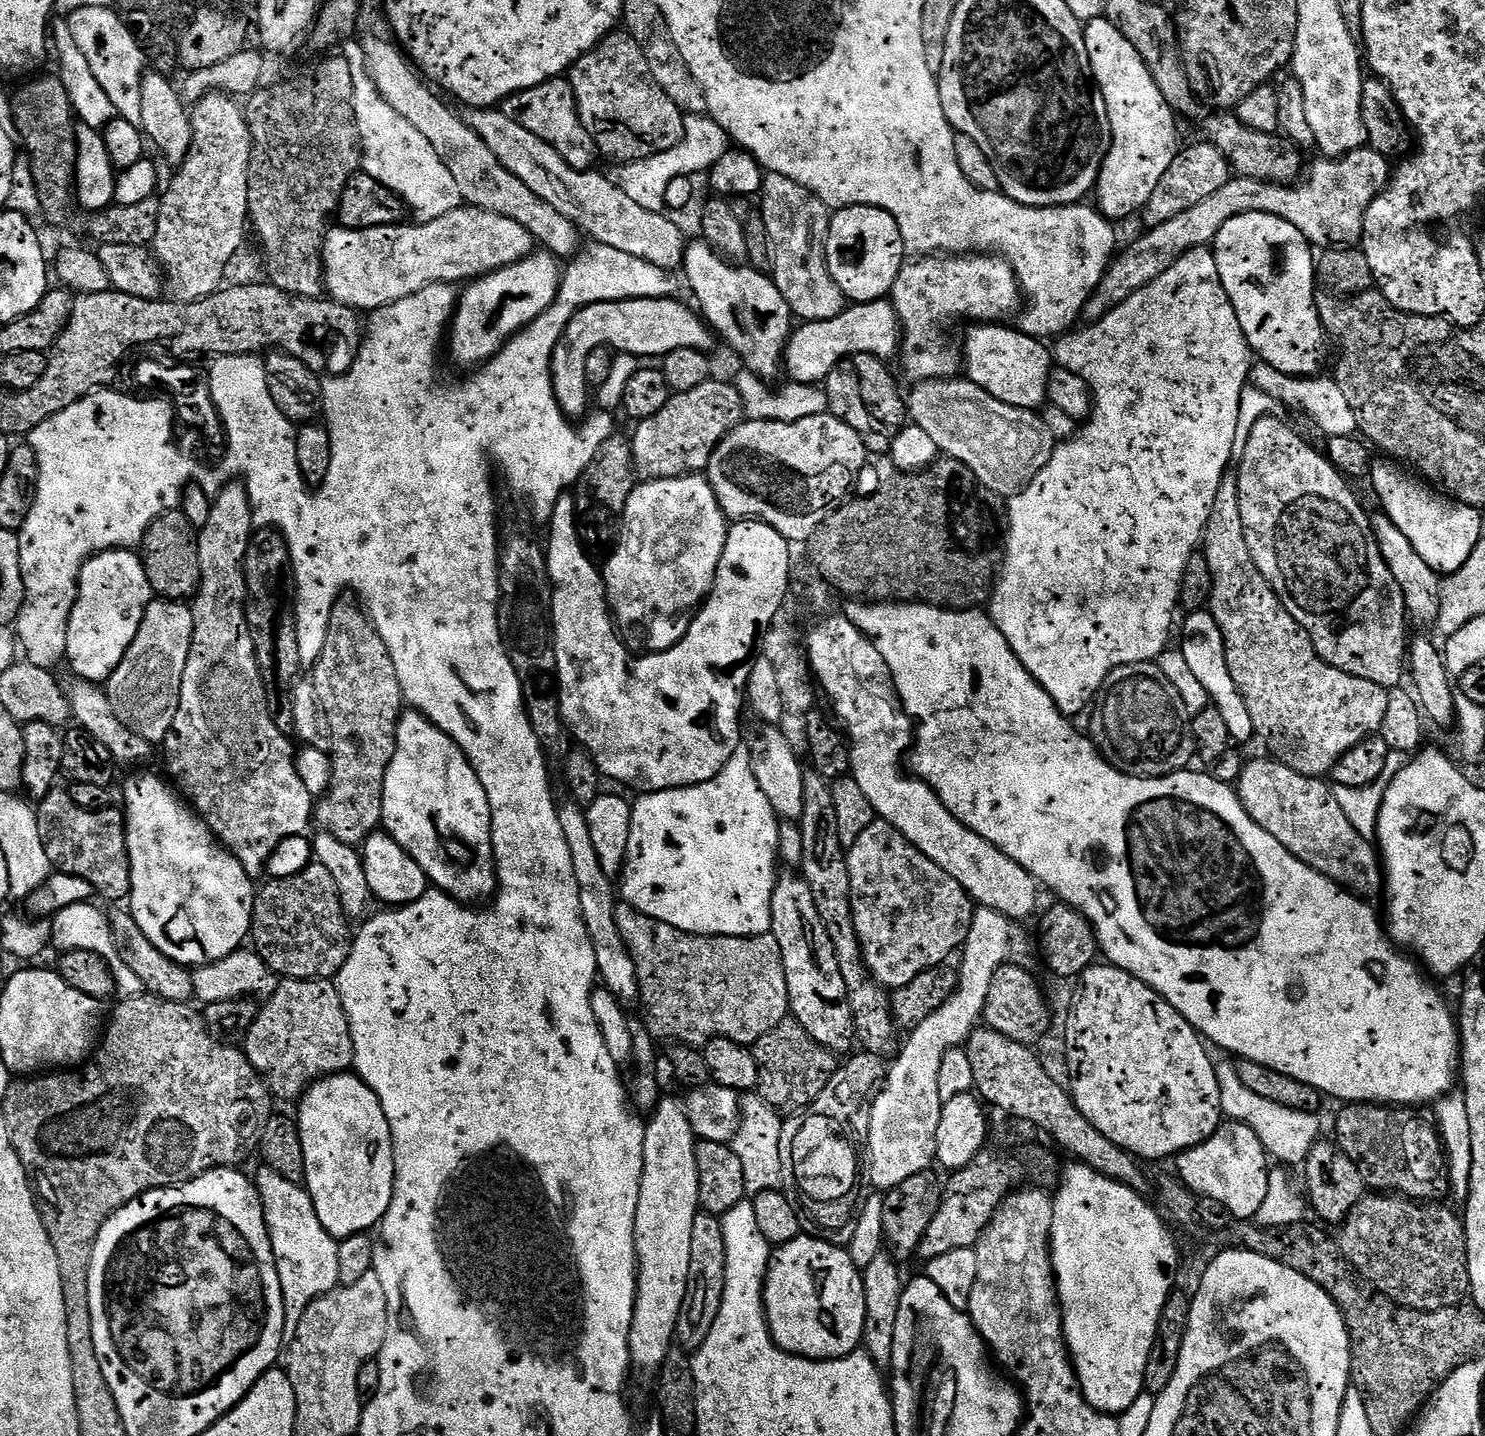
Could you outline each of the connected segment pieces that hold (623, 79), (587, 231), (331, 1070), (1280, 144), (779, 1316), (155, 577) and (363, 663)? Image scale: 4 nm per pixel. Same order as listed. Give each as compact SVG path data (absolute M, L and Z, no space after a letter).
M613 30L598 46L586 53L572 65L566 73L566 79L572 83L576 95L578 114L582 118L582 126L594 138L597 153L608 160L616 160L617 165L633 164L635 160L645 160L656 152L665 152L680 144L684 136L685 113L681 112L670 98L654 82L654 74L650 74L650 66L642 46L634 42L634 38L626 30Z
M499 107L468 108L463 118L466 126L490 146L490 154L494 154L518 182L526 182L542 202L550 202L558 214L570 218L585 237L592 236L588 238L595 243L622 250L622 254L634 254L634 258L642 258L659 268L676 270L683 265L686 239L671 215L638 206L629 195L622 194L612 179L597 170L574 170L554 146L542 142L538 134L530 134L526 126L518 126L514 118L506 118Z
M281 979L274 994L263 1001L260 1013L244 1033L242 1051L277 1101L299 1101L317 1080L349 1071L354 1065L354 1042L350 1038L346 1010L335 983L332 980Z
M1220 112L1217 116L1210 117L1204 124L1203 139L1209 144L1214 144L1218 150L1222 150L1236 176L1271 180L1273 184L1283 184L1301 175L1301 149L1283 135L1250 130L1235 114L1228 113L1227 116L1226 113Z
M799 1234L792 1241L779 1245L772 1253L772 1260L768 1264L768 1277L764 1280L764 1317L768 1320L768 1329L776 1345L783 1352L792 1356L804 1356L807 1360L837 1360L848 1356L861 1347L864 1338L864 1322L866 1312L866 1294L864 1293L864 1278L861 1269L854 1266L847 1247L831 1244L813 1236Z
M180 510L162 513L146 530L144 540L138 545L138 555L144 564L146 578L157 597L181 602L195 597L200 586L197 535L196 527L190 524Z
M338 602L332 607L332 613L328 619L328 633L326 634L326 642L324 643L324 652L316 660L316 664L310 672L310 681L316 688L318 700L329 719L331 732L331 748L329 756L336 756L335 761L331 761L331 778L328 783L328 791L319 797L318 803L314 808L314 820L321 829L332 832L339 840L345 840L350 845L360 846L364 841L381 827L384 819L384 779L386 778L386 770L392 761L392 755L396 749L396 722L402 715L402 697L400 694L400 683L394 672L394 662L390 658L390 654L386 650L386 646L382 642L382 638L378 634L378 630L372 624L372 619L368 617L367 612L361 610L355 603L344 604Z

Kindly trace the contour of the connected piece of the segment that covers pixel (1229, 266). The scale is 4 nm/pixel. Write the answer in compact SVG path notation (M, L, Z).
M1251 212L1230 218L1218 230L1214 255L1218 278L1222 278L1253 353L1282 374L1315 377L1324 364L1326 333L1316 309L1318 277L1313 245L1290 222L1274 214Z

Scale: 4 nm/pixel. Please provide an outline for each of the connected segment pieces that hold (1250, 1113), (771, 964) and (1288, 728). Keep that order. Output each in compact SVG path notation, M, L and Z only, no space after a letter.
M1235 1063L1216 1064L1216 1077L1218 1078L1218 1094L1220 1095L1220 1111L1228 1120L1236 1120L1239 1124L1250 1126L1254 1134L1258 1134L1258 1142L1262 1142L1265 1152L1273 1161L1281 1160L1281 1165L1303 1165L1304 1159L1310 1150L1321 1139L1320 1124L1317 1117L1310 1112L1302 1110L1286 1110L1286 1106L1277 1106L1266 1098L1258 1098L1238 1078Z
M617 903L614 910L614 921L618 926L618 934L621 935L622 942L634 962L634 970L637 971L637 986L640 988L638 1004L644 1007L644 1012L648 1017L642 1020L648 1033L657 1041L674 1040L677 1045L688 1045L689 1048L697 1050L703 1049L714 1038L726 1038L730 1042L738 1042L745 1046L755 1046L758 1038L762 1038L770 1031L789 1019L790 1011L788 1004L786 971L783 970L782 950L779 949L778 942L771 934L763 936L694 936L690 932L683 932L666 922L658 922L658 918L650 918L638 910L634 910L626 903Z
M1225 475L1224 481L1218 486L1218 494L1214 494L1214 510L1204 527L1202 551L1206 562L1210 566L1210 574L1212 575L1212 593L1206 608L1207 611L1212 613L1214 622L1218 622L1218 630L1222 630L1224 649L1226 650L1226 666L1230 666L1230 678L1234 678L1234 686L1238 686L1238 690L1246 702L1246 710L1250 710L1253 733L1257 737L1261 736L1264 739L1265 746L1272 751L1269 753L1280 763L1290 766L1290 770L1298 770L1298 774L1303 776L1327 777L1331 773L1332 767L1338 762L1338 758L1342 754L1346 754L1346 750L1358 746L1358 742L1367 740L1368 737L1379 733L1382 718L1386 718L1386 702L1388 701L1389 689L1378 686L1374 682L1366 682L1366 678L1354 678L1354 674L1346 674L1326 663L1314 650L1314 642L1308 637L1304 627L1282 606L1282 602L1276 597L1276 592L1266 582L1266 578L1262 578L1258 566L1254 566L1250 546L1246 546L1246 530L1242 526L1242 510L1240 509L1238 482L1235 475Z

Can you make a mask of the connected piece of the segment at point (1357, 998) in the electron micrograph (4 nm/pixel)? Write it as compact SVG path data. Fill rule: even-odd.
M882 602L877 606L852 607L856 608L847 609L846 612L848 620L854 622L858 626L858 630L862 630L867 634L870 640L876 641L876 647L879 648L882 658L886 658L886 662L890 666L892 683L896 685L897 693L902 694L905 701L912 700L914 707L925 708L930 715L940 716L940 740L917 739L915 741L914 749L916 748L916 753L912 756L911 775L915 776L917 780L926 782L930 786L930 790L934 790L934 794L938 794L942 806L946 806L946 810L950 810L950 814L954 814L954 818L958 818L958 822L962 822L970 830L974 830L974 834L986 838L986 842L990 842L990 846L998 846L998 850L1002 850L1002 854L1006 854L1006 858L1018 862L1018 866L1022 866L1027 870L1036 880L1037 885L1044 887L1045 884L1056 895L1055 899L1057 901L1068 904L1070 907L1076 908L1077 911L1083 913L1084 919L1088 921L1092 931L1096 934L1096 943L1099 951L1107 963L1113 964L1116 968L1126 970L1134 978L1146 982L1146 986L1150 986L1163 1000L1170 1002L1170 1006L1174 1006L1174 1010L1178 1010L1178 1014L1182 1014L1182 1018L1186 1018L1186 1022L1190 1022L1190 1026L1195 1028L1209 1045L1217 1044L1218 1047L1225 1048L1228 1052L1233 1052L1233 1057L1260 1064L1263 1068L1277 1072L1280 1076L1298 1078L1298 1082L1306 1082L1306 1086L1314 1086L1314 1090L1325 1097L1333 1096L1334 1099L1344 1100L1343 1102L1348 1104L1420 1106L1416 1104L1429 1103L1428 1105L1431 1105L1439 1100L1441 1096L1447 1096L1453 1091L1452 1083L1455 1085L1458 1080L1460 1034L1456 1030L1456 1017L1450 1004L1448 1008L1447 1002L1440 997L1439 990L1431 984L1433 981L1425 975L1421 965L1415 959L1409 958L1398 951L1396 945L1386 935L1386 928L1382 923L1381 917L1379 920L1376 917L1375 910L1368 905L1371 903L1367 899L1344 891L1339 884L1333 883L1332 880L1315 872L1310 866L1306 866L1306 862L1296 860L1294 854L1290 854L1290 850L1286 850L1286 846L1282 846L1282 842L1278 842L1278 838L1274 838L1274 834L1266 834L1266 830L1262 830L1262 826L1258 826L1258 822L1254 822L1254 818L1250 818L1250 814L1246 814L1237 789L1233 785L1218 782L1207 771L1192 772L1193 770L1185 770L1183 772L1171 772L1169 776L1153 776L1151 778L1147 776L1127 776L1125 772L1119 772L1109 760L1105 760L1101 756L1091 739L1087 735L1079 733L1072 725L1071 719L1060 713L1054 698L1050 698L1050 694L1046 694L1046 690L1042 690L1042 686L1029 674L1026 666L1022 666L1018 654L1014 654L1014 650L1010 650L1010 642L1006 642L1002 630L998 630L998 626L992 620L991 615L979 607L957 610L934 604L918 604L915 602Z

